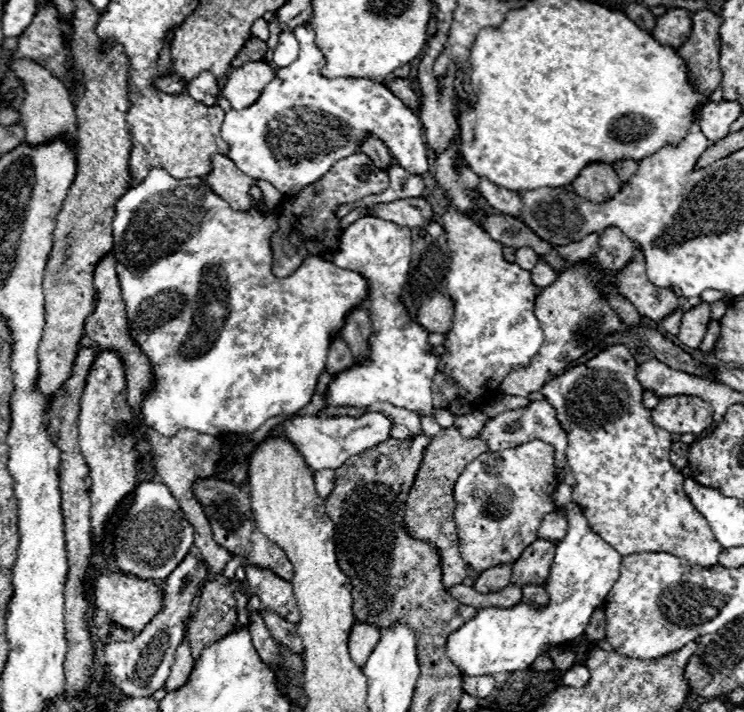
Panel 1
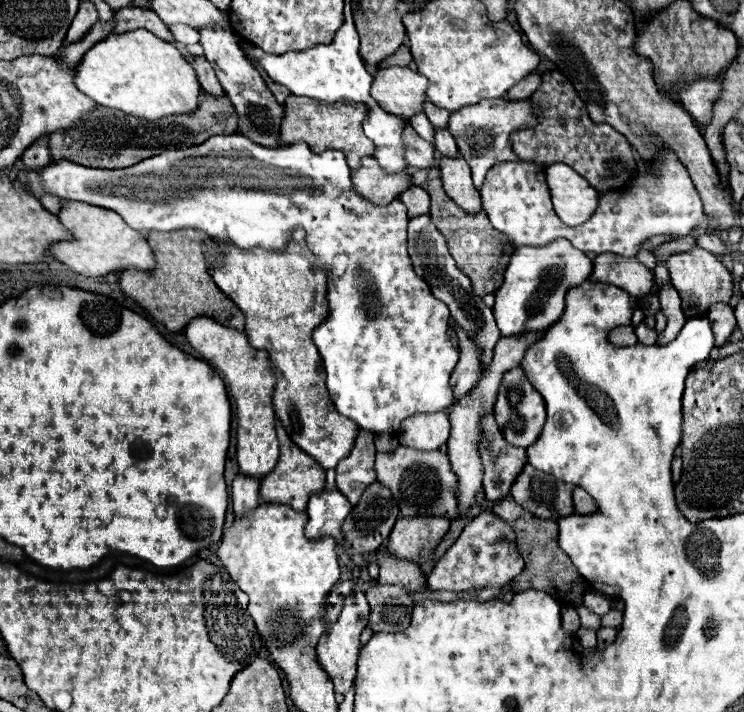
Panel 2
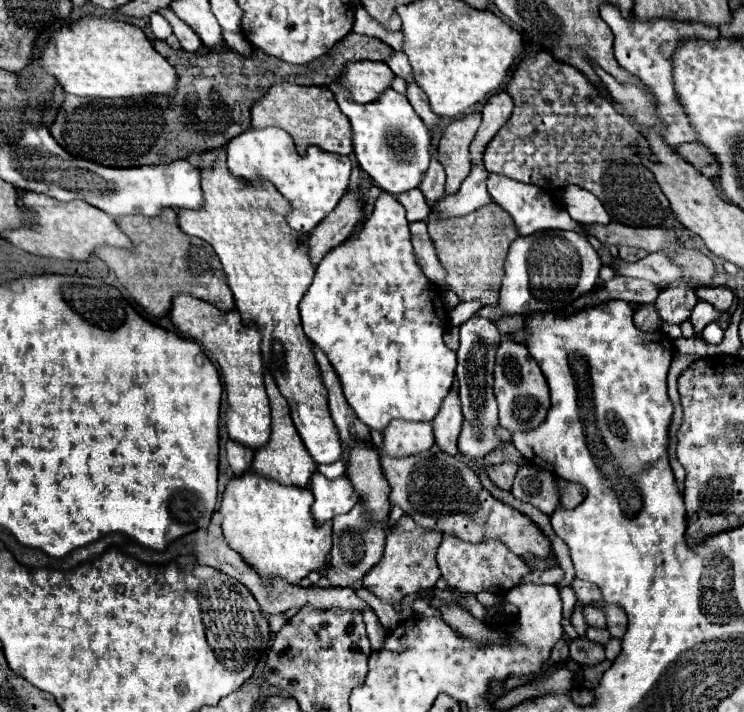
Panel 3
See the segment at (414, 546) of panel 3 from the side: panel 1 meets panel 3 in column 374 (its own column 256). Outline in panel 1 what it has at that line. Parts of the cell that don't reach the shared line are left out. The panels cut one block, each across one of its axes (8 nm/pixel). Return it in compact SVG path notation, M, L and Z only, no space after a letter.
M248 562L242 564L244 572L246 572L246 580L248 580L248 588L250 594L258 596L262 600L262 608L270 608L272 612L276 612L280 618L298 624L300 622L300 610L292 592L292 584L282 580L280 576L272 574L266 568L260 566L252 566Z

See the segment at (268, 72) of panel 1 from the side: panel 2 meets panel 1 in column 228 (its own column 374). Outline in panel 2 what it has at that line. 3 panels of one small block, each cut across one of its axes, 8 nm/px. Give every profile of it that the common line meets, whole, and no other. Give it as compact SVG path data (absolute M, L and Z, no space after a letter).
M394 66L382 68L374 74L370 96L382 110L410 118L416 112L422 112L426 88L428 80L424 76L410 68Z

